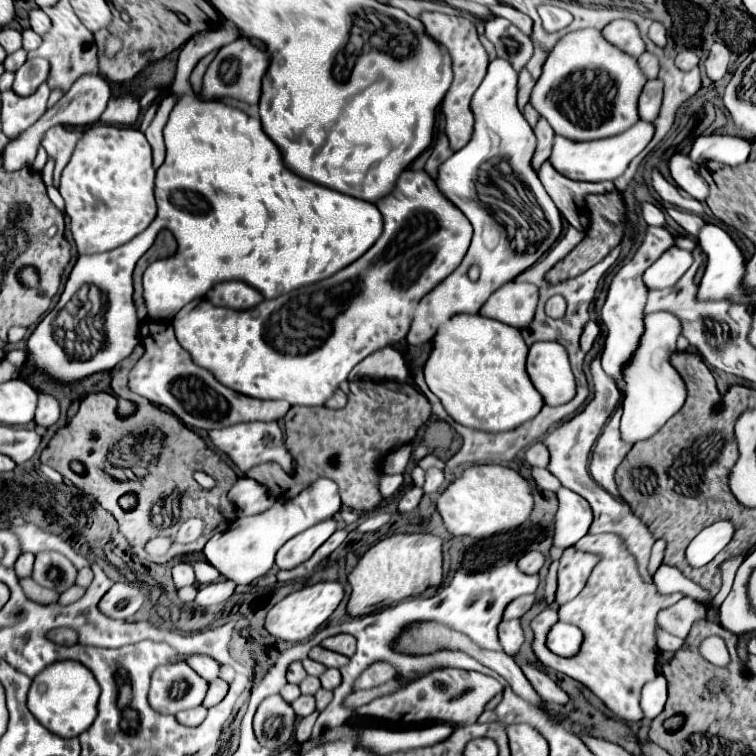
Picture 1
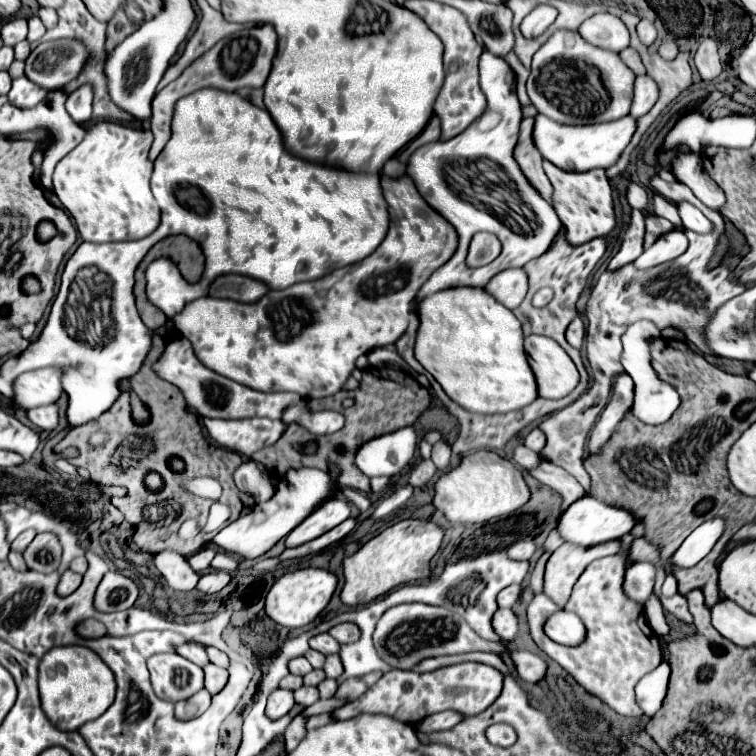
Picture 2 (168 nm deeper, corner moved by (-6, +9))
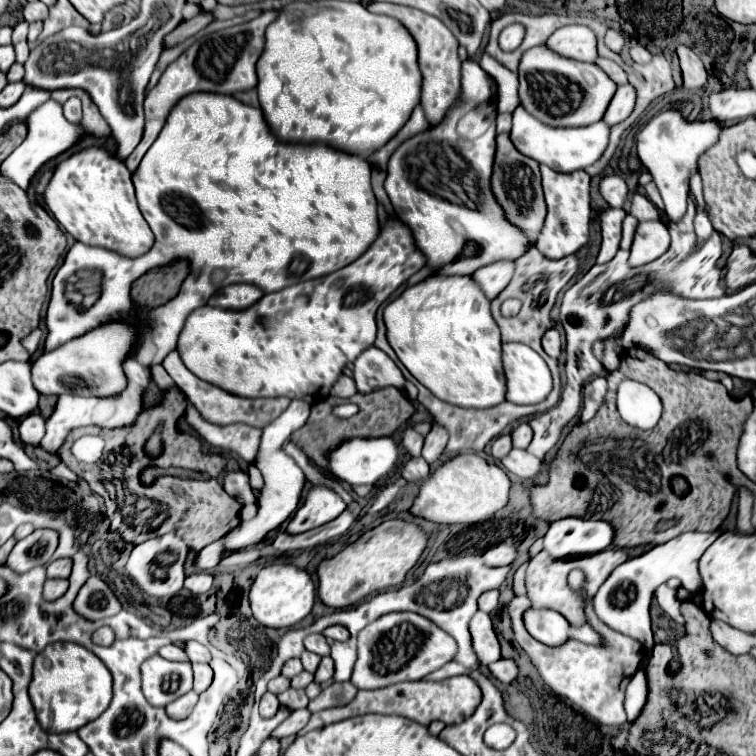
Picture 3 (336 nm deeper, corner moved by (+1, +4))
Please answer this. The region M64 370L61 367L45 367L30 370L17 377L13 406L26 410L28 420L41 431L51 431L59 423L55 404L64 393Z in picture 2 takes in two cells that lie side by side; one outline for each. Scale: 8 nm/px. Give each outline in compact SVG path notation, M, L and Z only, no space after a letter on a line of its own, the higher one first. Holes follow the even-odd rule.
M45 367L20 374L14 384L13 406L27 411L56 403L64 393L63 377L61 367Z
M55 403L38 406L26 411L28 420L41 431L51 431L59 423L58 407Z

